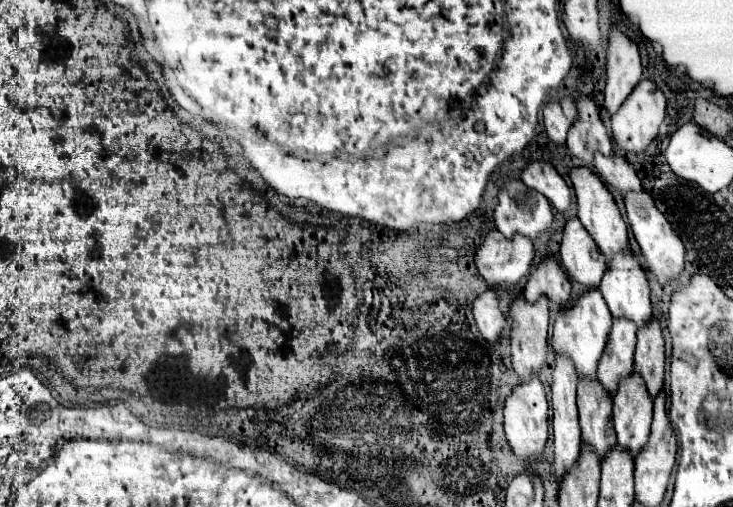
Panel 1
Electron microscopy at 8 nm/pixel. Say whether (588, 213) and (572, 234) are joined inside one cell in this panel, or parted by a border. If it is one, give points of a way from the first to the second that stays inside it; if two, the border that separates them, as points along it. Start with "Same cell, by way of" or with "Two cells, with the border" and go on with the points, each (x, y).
Two cells, with the border (574, 215), (581, 220), (586, 232), (589, 232), (590, 236), (595, 240), (602, 256), (605, 256), (606, 264), (608, 264)

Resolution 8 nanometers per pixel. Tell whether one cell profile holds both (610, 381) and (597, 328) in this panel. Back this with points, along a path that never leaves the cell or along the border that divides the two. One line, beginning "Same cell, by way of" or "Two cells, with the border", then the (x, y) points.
Two cells, with the border (597, 379), (597, 365), (600, 361), (601, 355), (604, 353), (605, 345), (608, 345), (609, 333), (612, 332), (612, 317)

